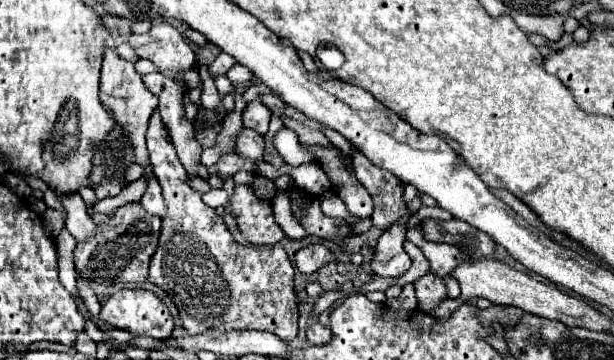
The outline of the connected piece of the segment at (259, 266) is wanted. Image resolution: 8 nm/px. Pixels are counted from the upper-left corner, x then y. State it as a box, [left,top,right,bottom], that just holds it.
[146,109,298,341]

